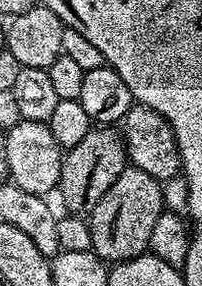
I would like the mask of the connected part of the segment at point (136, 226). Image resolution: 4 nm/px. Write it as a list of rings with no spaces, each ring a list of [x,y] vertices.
[[[128,167],[100,195],[100,203],[88,215],[92,231],[92,252],[107,263],[130,261],[134,257],[143,256],[149,250],[152,231],[156,227],[156,219],[164,212],[162,205],[163,182],[152,179],[152,175],[139,169]]]

